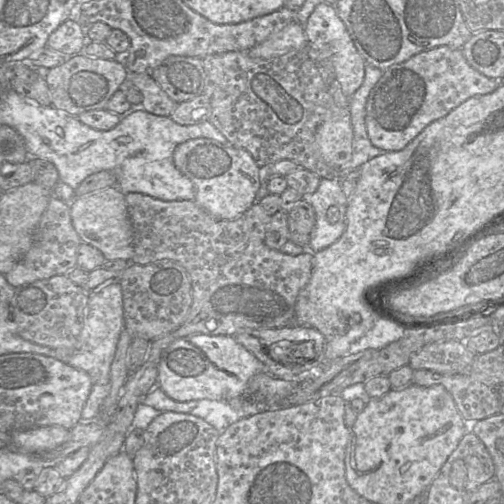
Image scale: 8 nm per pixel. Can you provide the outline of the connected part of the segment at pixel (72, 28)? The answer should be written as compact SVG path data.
M67 19L47 41L47 47L70 57L83 52L88 43L86 30L74 19Z

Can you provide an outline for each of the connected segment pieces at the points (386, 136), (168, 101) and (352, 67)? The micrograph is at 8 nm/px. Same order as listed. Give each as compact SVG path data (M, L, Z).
M439 46L422 51L388 67L371 89L365 106L368 137L385 152L402 150L430 123L473 96L493 92L499 81L473 68L462 49Z
M130 73L128 81L142 94L141 108L158 116L170 116L179 103L174 102L149 74Z
M324 1L320 2L309 16L304 30L309 42L309 57L317 64L323 79L329 85L335 78L342 92L351 97L363 83L366 62L338 16L336 7Z

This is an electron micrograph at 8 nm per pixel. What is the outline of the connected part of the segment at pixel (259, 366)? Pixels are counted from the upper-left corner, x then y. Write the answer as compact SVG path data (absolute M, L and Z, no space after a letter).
M194 334L173 341L162 353L157 384L170 398L191 400L230 400L241 396L248 381L264 371L264 364L239 344L234 336Z

